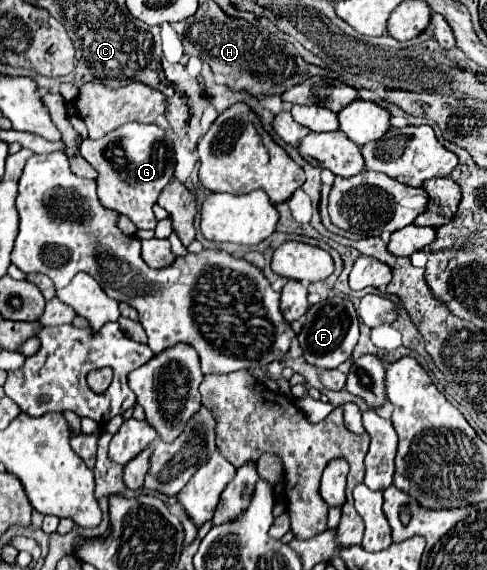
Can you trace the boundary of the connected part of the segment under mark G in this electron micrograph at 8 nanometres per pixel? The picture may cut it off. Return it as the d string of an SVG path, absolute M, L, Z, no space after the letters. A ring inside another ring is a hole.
M129 122L103 138L83 140L79 152L99 172L97 196L101 206L125 214L137 228L155 230L157 220L151 208L167 182L173 180L175 170L175 152L167 130L157 124Z

